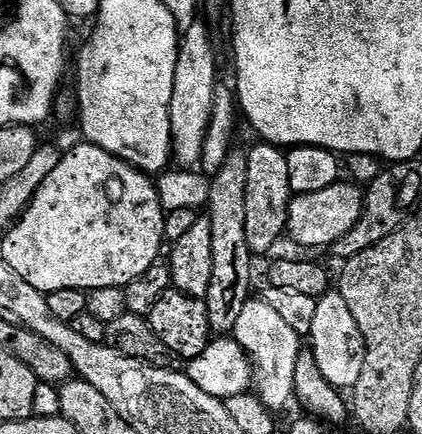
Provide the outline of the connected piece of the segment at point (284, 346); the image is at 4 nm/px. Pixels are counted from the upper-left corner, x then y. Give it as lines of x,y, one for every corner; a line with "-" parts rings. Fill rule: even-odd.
251,299
244,303
244,311
240,311
236,319
232,337
240,343
256,370
256,396
262,404
271,411
282,409
288,403
290,405
295,400
293,376
300,354
298,333
284,323
284,318
277,311
268,307
265,299

